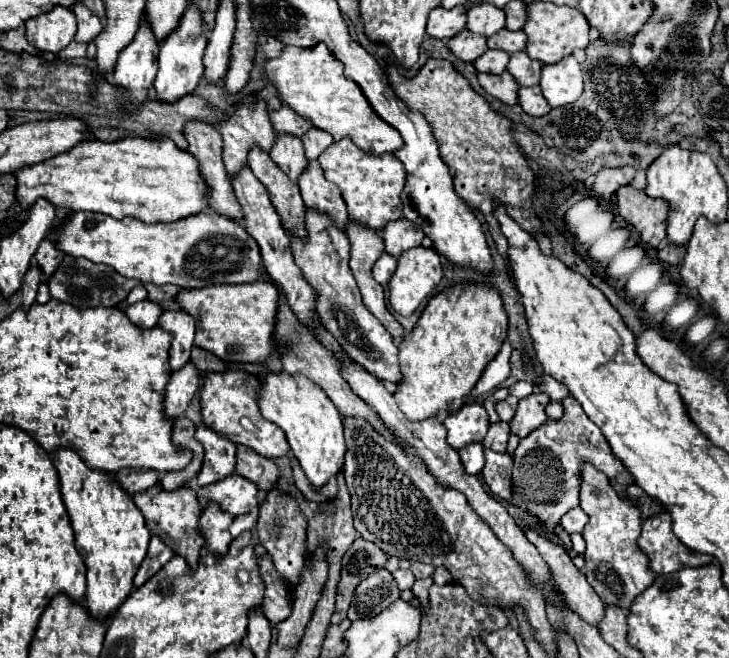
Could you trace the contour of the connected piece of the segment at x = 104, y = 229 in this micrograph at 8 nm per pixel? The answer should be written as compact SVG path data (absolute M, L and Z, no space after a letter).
M207 209L195 217L187 217L183 221L153 223L153 225L145 225L143 221L137 221L131 217L113 219L113 217L105 217L101 213L79 211L79 213L73 213L69 217L69 221L63 225L59 239L57 239L57 247L73 257L85 257L93 263L111 265L123 277L141 279L143 283L155 283L155 285L173 283L183 289L201 289L201 287L209 287L209 285L217 285L217 283L219 285L221 283L227 283L227 285L253 283L253 281L261 281L265 277L257 241L241 227L239 221L233 221L233 219L219 215L211 209Z

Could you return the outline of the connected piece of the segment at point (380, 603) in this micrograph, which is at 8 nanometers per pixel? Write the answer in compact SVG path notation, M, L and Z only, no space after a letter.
M377 569L357 585L355 597L349 607L349 619L357 621L357 619L373 617L383 609L387 609L399 597L401 597L401 591L393 575L385 569Z

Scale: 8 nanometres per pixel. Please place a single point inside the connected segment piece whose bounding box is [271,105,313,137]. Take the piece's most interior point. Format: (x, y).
(284, 121)

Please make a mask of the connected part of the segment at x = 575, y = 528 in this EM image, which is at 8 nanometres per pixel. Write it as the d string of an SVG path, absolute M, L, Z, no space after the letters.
M577 507L577 509L571 509L563 519L561 519L561 525L563 525L563 529L567 531L567 533L583 533L583 525L587 523L587 517L585 517L585 513L583 513L583 509L581 507Z

